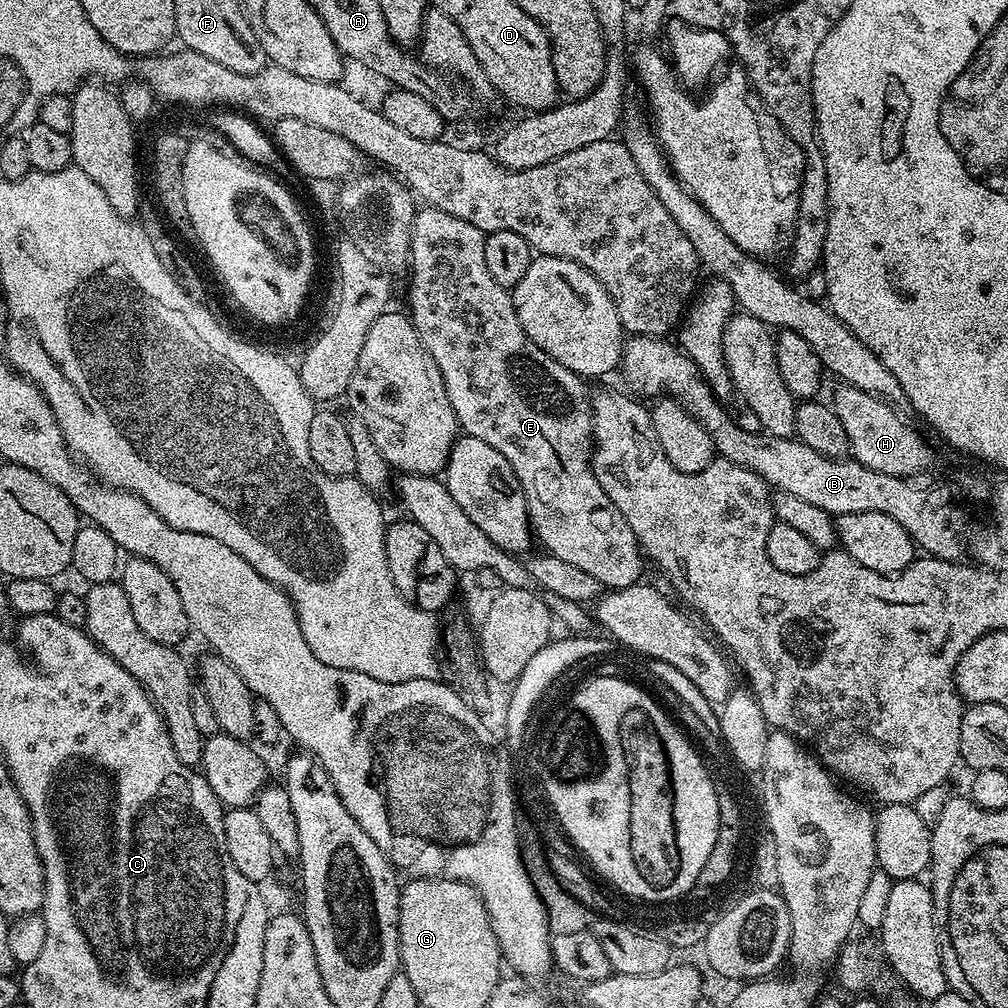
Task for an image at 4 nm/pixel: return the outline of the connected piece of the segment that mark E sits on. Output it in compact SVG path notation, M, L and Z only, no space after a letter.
M424 206L419 209L412 223L412 237L408 247L407 267L412 268L412 281L408 284L408 308L407 315L412 321L412 329L420 335L422 346L434 358L438 370L442 370L442 378L446 382L446 394L450 394L450 406L454 406L456 411L456 423L462 429L463 435L482 438L482 442L487 442L489 446L494 446L506 462L510 462L510 470L518 478L522 486L522 494L526 498L526 510L528 511L528 523L535 539L545 544L547 551L551 555L562 558L562 562L570 562L570 566L578 566L578 570L586 570L586 574L591 574L599 584L605 589L615 590L625 588L631 584L641 583L640 560L642 561L642 549L640 543L636 541L634 530L622 518L622 514L606 498L606 490L594 478L594 470L590 463L589 449L594 444L594 413L590 399L590 388L587 388L585 381L570 371L566 366L562 366L550 354L546 354L541 348L537 348L536 343L522 330L522 322L518 322L516 307L512 301L512 293L507 288L498 286L494 278L490 278L490 270L486 270L486 246L484 238L486 233L478 230L478 226L470 226L470 222L462 222L462 218L454 218L454 214L446 214L442 210L431 206Z

